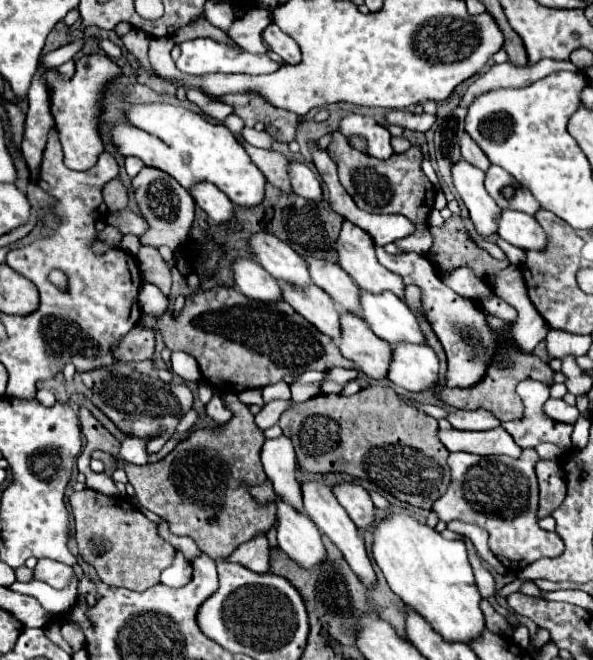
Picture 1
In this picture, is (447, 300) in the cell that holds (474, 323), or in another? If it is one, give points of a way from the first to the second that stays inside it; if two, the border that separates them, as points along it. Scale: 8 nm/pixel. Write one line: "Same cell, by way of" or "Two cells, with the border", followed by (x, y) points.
Same cell, by way of (446, 301)

